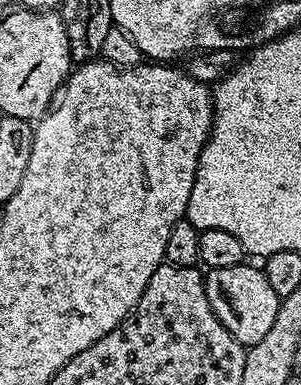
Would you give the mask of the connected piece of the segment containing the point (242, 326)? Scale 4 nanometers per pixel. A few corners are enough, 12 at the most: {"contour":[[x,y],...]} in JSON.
{"contour":[[260,267],[210,268],[207,302],[241,344],[262,340],[282,301]]}

